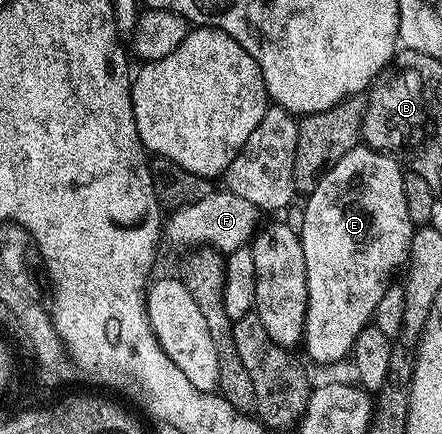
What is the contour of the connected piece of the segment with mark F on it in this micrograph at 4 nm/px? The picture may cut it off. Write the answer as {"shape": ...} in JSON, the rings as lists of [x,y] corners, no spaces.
{"shape":[[[213,189],[197,203],[177,207],[168,216],[162,227],[162,235],[167,242],[169,239],[176,247],[212,248],[224,253],[245,246],[257,234],[256,222],[262,218],[261,212],[250,205],[250,201],[242,201],[242,197],[231,195],[226,189]]]}

